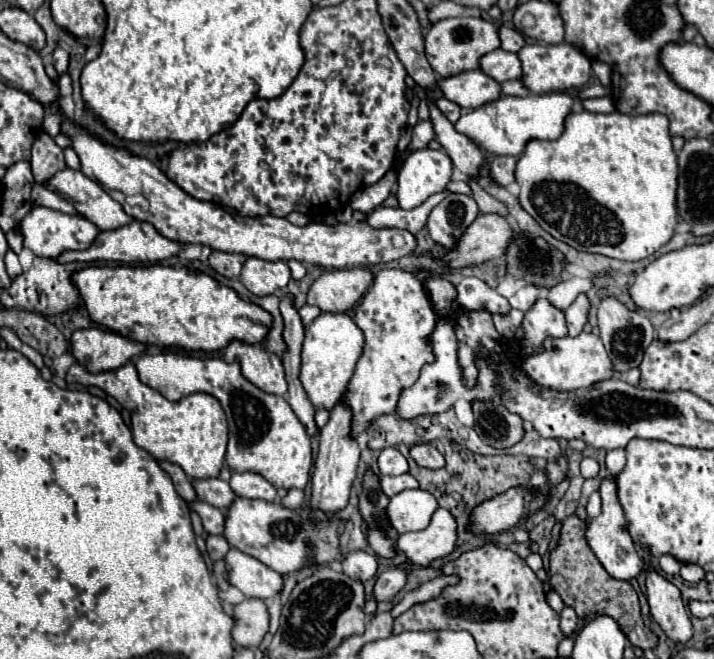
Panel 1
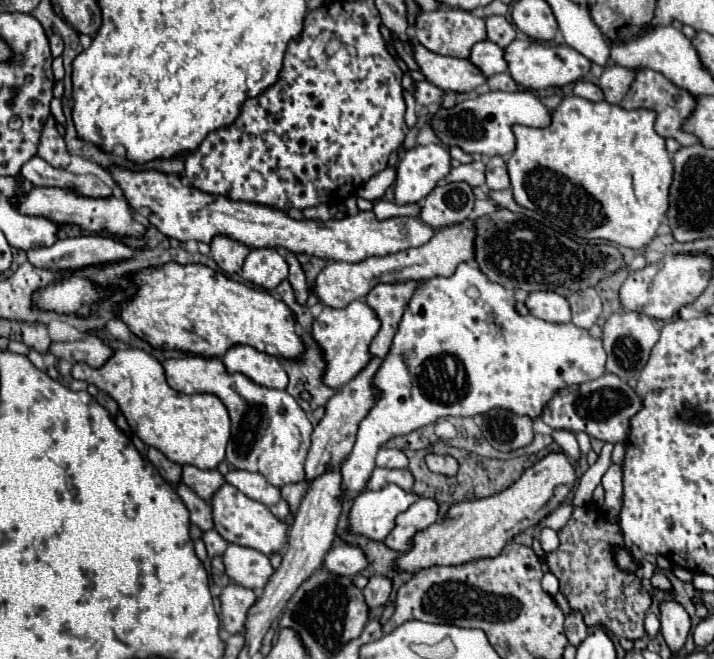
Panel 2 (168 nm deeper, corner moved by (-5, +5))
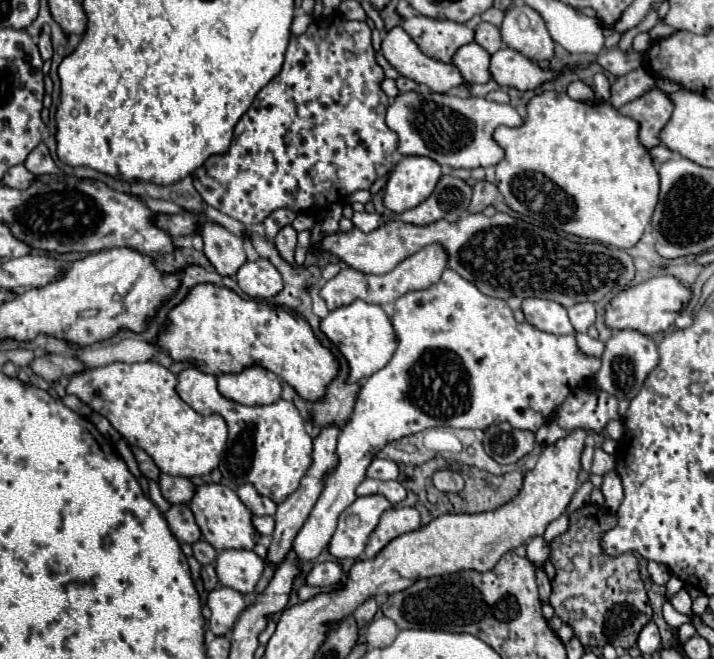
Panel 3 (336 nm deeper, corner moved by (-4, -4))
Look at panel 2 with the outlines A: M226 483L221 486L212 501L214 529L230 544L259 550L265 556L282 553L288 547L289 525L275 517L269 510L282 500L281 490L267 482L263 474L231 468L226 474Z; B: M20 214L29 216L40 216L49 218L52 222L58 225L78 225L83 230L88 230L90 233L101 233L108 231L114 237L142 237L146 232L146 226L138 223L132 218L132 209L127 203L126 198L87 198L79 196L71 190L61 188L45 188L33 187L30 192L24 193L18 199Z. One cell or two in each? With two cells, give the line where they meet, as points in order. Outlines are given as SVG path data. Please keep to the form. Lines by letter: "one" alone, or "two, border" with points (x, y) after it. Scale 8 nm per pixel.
A: two, border (226, 483), (234, 485), (249, 497), (261, 501), (268, 507)
B: one

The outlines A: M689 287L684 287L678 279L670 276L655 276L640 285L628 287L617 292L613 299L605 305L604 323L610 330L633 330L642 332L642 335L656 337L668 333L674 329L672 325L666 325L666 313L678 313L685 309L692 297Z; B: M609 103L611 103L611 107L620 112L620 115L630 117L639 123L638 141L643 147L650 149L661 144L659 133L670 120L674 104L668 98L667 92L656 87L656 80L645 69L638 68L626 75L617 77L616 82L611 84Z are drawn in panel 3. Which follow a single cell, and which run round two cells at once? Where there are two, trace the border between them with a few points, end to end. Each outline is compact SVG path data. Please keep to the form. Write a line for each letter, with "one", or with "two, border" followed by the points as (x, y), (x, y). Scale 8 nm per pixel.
A: one
B: two, border (655, 87), (650, 88), (640, 96), (622, 104), (616, 109)

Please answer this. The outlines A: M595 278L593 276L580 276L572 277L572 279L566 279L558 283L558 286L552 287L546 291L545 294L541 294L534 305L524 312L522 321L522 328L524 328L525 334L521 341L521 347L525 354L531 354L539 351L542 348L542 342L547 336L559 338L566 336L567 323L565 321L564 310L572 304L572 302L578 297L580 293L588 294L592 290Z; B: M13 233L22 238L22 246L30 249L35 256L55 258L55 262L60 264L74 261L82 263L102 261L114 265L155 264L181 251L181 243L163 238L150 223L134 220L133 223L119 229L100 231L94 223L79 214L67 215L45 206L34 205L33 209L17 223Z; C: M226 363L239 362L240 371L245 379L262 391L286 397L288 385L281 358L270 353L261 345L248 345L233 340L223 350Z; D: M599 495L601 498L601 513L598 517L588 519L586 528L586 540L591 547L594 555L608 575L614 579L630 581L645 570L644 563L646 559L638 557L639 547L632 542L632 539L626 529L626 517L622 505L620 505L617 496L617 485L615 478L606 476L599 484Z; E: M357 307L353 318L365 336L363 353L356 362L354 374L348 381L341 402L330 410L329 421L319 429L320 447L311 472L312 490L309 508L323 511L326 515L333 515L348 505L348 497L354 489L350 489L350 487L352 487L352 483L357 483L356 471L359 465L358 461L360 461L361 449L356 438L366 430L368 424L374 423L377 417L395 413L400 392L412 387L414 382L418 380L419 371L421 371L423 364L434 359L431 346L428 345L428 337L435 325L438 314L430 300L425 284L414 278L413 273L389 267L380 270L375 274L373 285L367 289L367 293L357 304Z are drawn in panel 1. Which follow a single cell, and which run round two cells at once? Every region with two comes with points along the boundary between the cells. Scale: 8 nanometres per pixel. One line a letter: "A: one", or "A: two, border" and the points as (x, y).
A: two, border (545, 293), (546, 297), (563, 312)
B: two, border (101, 232), (85, 248), (63, 250), (55, 258)
C: one
D: one
E: two, border (340, 402), (350, 411), (349, 435), (355, 440)

